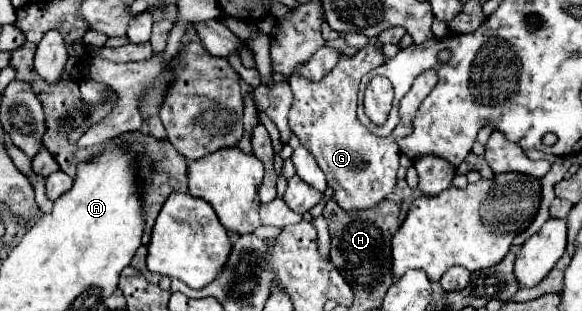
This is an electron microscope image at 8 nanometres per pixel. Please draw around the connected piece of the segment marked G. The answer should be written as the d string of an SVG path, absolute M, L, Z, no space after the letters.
M366 45L354 57L342 55L334 69L318 83L310 83L302 77L290 77L294 93L294 103L288 115L290 129L300 137L302 145L314 153L328 185L334 189L334 201L346 211L378 205L394 191L396 185L396 171L400 167L396 141L374 137L356 117L360 79L382 63L380 47L376 49L374 45Z

